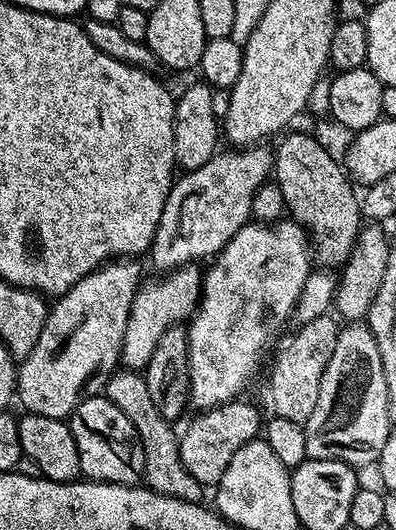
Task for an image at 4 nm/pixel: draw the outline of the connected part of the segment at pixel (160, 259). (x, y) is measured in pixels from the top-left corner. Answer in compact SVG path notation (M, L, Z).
M236 147L231 150L233 153L217 151L209 161L202 163L202 167L187 170L183 174L184 178L181 181L179 178L173 184L166 199L166 207L162 207L162 219L158 223L158 231L154 235L150 250L150 258L152 257L152 265L156 271L181 269L183 265L203 262L203 257L215 258L231 237L249 224L254 191L274 173L273 150L260 148L264 147Z

